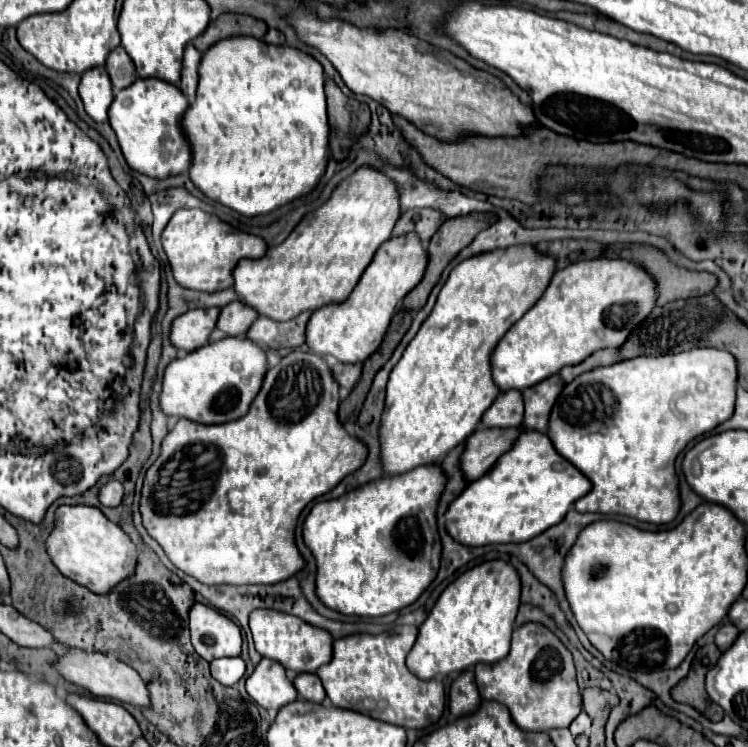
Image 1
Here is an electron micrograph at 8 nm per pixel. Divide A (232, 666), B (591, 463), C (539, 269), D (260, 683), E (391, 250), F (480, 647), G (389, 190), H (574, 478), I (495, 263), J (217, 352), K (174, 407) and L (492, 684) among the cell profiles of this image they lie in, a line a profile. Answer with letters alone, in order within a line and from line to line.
A
B
C I
D
E
F
G
H
J K
L

